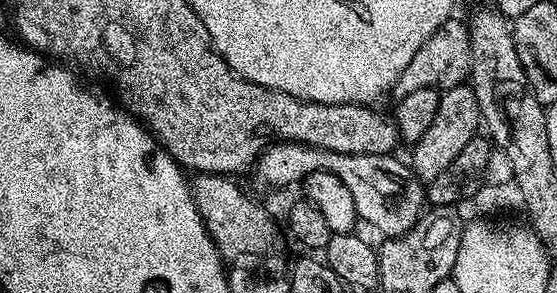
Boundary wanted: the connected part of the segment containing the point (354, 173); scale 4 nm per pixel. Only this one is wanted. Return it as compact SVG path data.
M277 141L267 145L261 155L256 159L252 173L257 182L268 188L288 186L294 182L301 183L308 174L326 172L336 175L340 182L347 186L352 193L352 200L356 204L359 219L378 228L385 237L402 236L409 229L414 228L415 222L423 215L426 199L425 185L406 163L402 164L395 155L352 155L339 154L336 151L324 150L323 148L310 147L304 143L294 141Z

